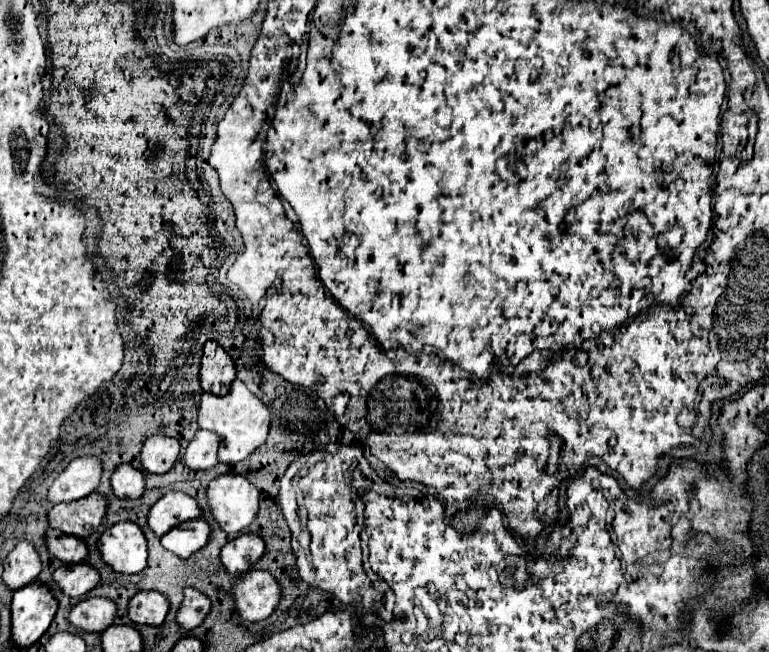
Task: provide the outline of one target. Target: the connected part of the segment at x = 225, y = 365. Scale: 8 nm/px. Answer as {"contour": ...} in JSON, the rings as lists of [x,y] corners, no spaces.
{"contour":[[[207,341],[201,361],[201,387],[213,395],[227,395],[235,379],[233,359],[215,341]]]}

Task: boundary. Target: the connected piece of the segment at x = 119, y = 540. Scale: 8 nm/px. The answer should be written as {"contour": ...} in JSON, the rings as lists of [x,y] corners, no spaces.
{"contour":[[[115,523],[99,539],[99,549],[117,573],[139,573],[147,565],[147,539],[143,531],[131,523]]]}

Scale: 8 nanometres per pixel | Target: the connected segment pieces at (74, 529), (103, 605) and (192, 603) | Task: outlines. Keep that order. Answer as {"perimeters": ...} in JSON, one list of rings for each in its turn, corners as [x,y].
{"perimeters":[[[[91,493],[83,499],[71,503],[53,505],[49,511],[49,523],[67,535],[77,535],[87,539],[101,523],[107,511],[107,497],[101,493]]],[[[91,597],[91,599],[85,599],[85,601],[77,603],[71,609],[69,621],[77,629],[103,633],[107,627],[113,625],[115,615],[117,615],[117,603],[113,599]]],[[[187,587],[185,589],[185,599],[183,599],[181,609],[177,613],[177,623],[183,629],[193,631],[205,621],[209,611],[211,611],[211,601],[201,591],[197,591],[193,587]]]]}

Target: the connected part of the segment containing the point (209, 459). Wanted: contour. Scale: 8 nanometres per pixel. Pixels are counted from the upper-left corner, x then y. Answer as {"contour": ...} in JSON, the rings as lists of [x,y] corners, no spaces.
{"contour":[[[199,429],[195,439],[183,453],[183,463],[189,469],[211,469],[219,463],[217,449],[219,449],[219,435]]]}

